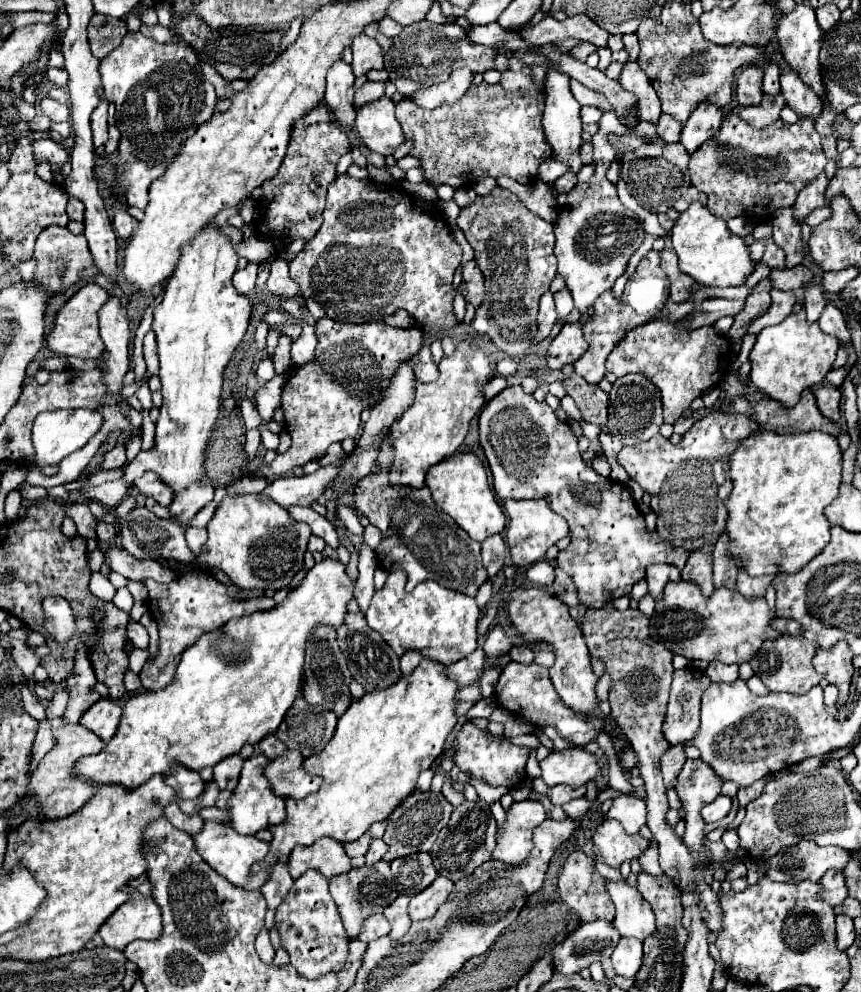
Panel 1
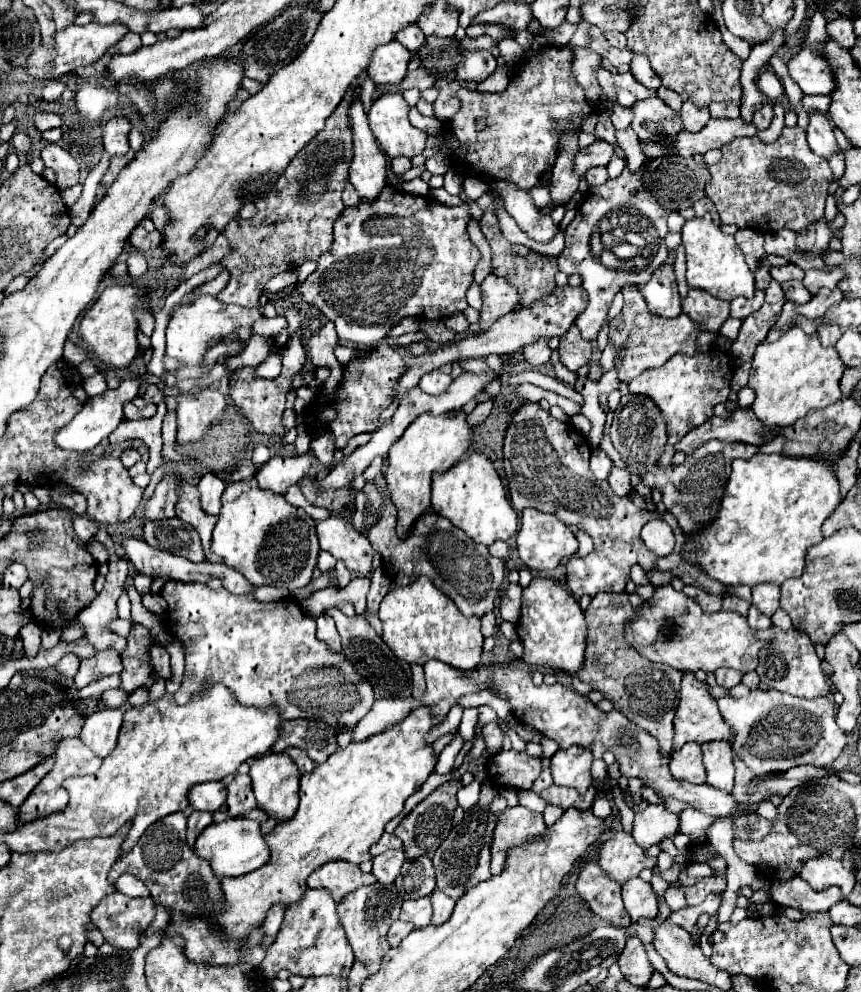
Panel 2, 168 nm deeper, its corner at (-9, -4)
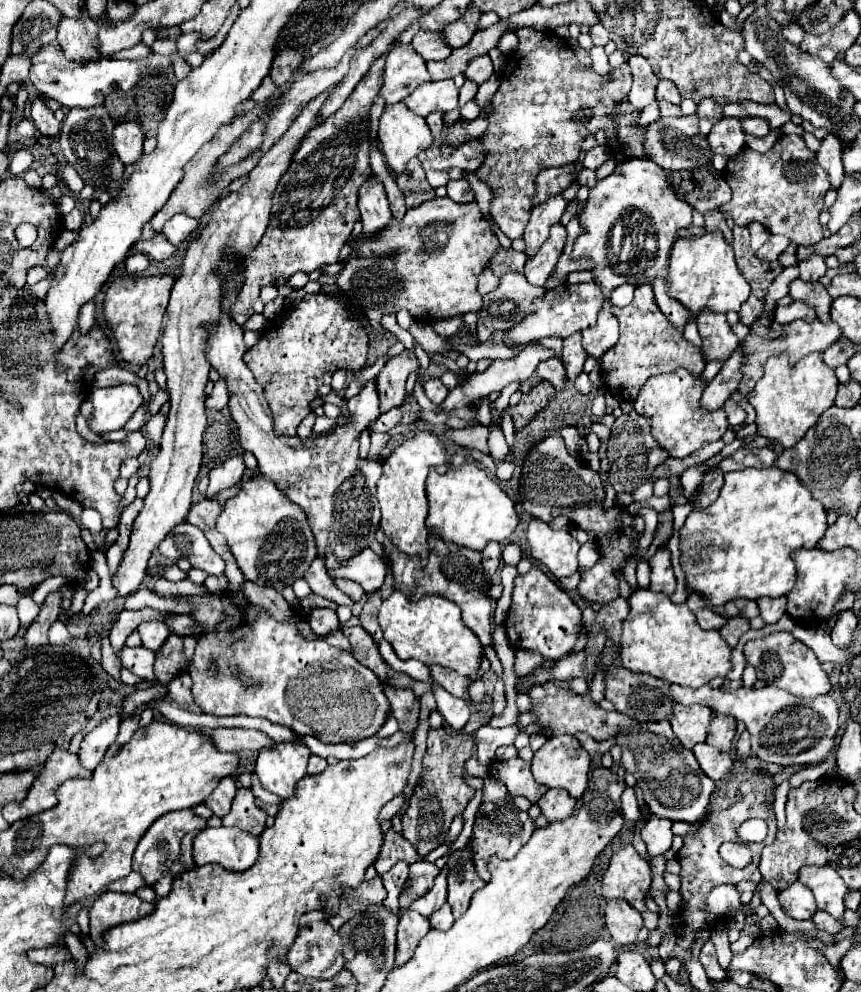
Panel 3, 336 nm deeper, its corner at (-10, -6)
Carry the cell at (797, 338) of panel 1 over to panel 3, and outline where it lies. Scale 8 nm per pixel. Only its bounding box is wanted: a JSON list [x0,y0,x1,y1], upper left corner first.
[749,352,839,448]

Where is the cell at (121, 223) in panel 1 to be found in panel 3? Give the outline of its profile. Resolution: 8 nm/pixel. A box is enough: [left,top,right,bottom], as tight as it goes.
[135,234,175,260]

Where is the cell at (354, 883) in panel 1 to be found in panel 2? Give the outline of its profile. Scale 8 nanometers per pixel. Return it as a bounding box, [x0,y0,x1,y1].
[338,882,402,974]

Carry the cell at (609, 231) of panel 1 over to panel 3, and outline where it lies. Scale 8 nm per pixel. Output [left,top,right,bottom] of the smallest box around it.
[571,158,693,356]

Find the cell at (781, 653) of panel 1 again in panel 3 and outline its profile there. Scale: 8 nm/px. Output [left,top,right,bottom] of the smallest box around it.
[745,632,831,698]

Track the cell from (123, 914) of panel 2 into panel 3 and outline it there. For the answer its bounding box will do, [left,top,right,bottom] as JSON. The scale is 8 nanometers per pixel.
[89,892,155,948]

